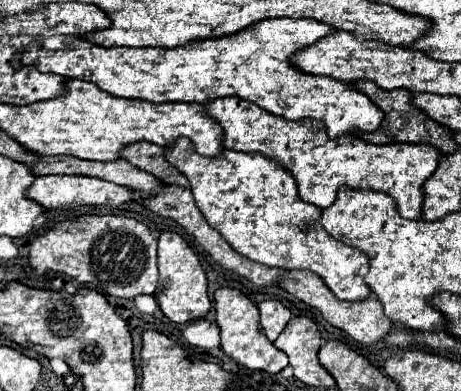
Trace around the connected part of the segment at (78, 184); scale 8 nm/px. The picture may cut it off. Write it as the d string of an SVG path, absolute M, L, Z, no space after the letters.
M45 175L33 181L33 185L25 191L25 197L45 209L75 209L79 205L121 205L131 201L131 191L115 183L105 183L103 179L83 175Z

